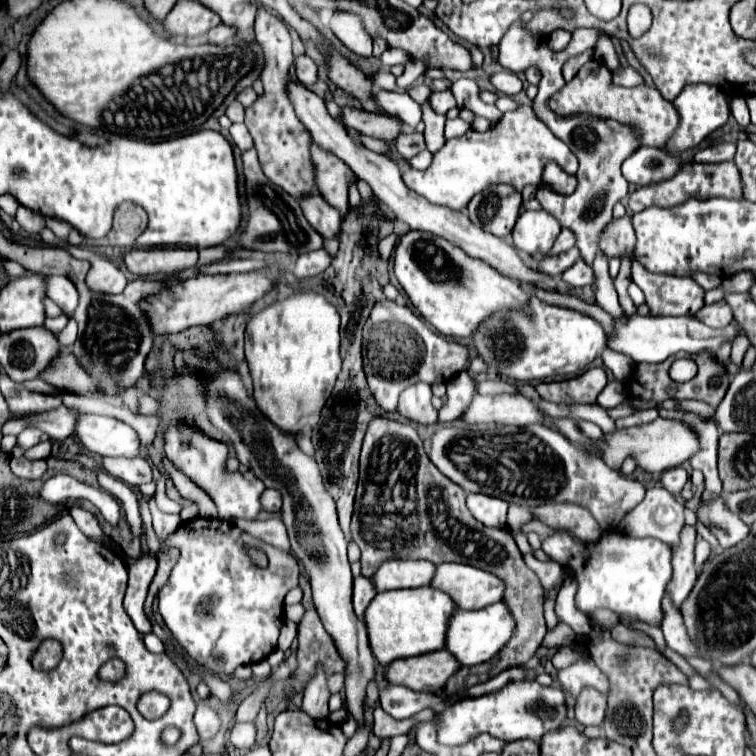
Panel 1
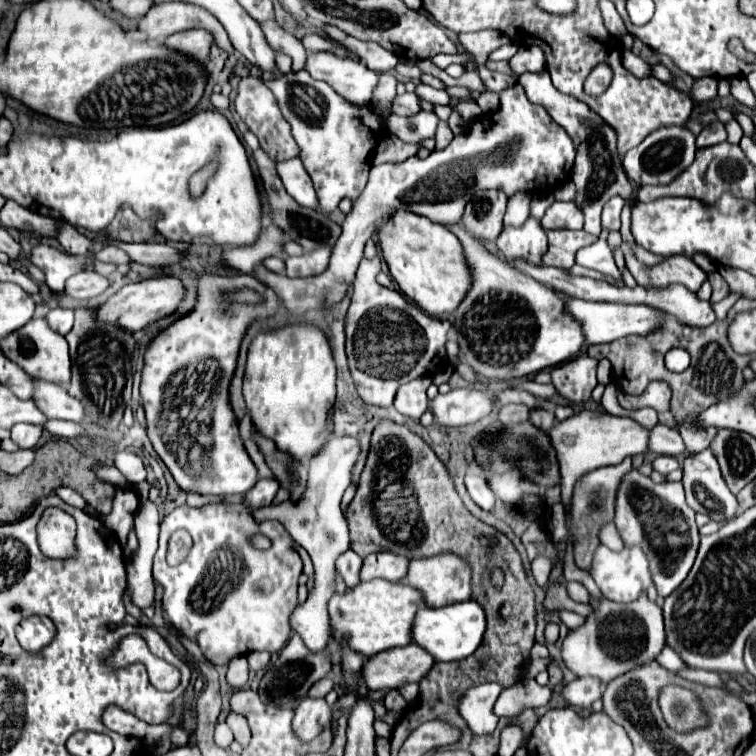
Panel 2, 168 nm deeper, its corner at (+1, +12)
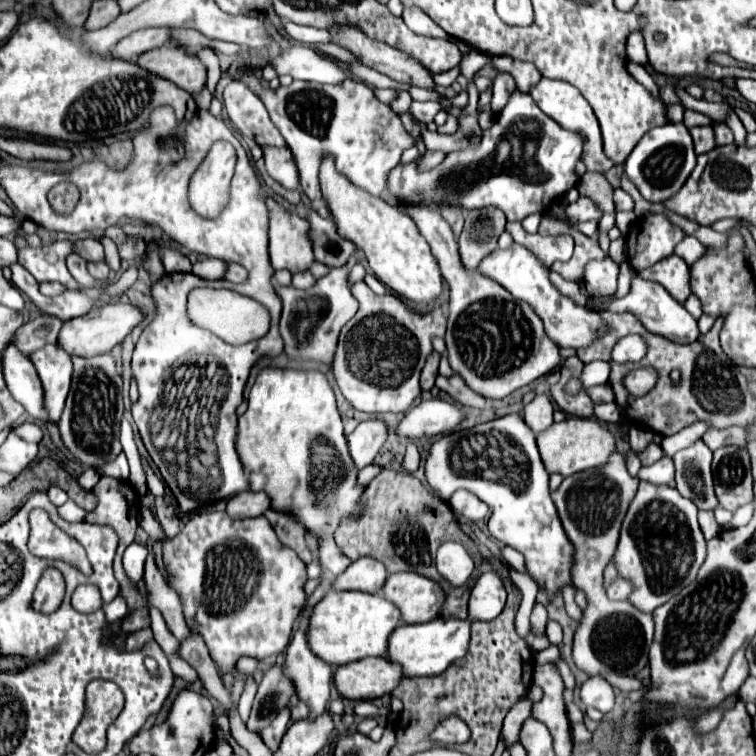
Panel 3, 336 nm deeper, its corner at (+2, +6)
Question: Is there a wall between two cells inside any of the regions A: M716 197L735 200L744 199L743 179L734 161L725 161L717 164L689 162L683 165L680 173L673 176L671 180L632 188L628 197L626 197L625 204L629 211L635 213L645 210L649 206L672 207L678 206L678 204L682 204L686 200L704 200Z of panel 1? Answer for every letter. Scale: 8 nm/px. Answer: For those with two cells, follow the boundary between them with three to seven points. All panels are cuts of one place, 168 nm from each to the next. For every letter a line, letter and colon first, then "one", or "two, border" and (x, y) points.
A: one

